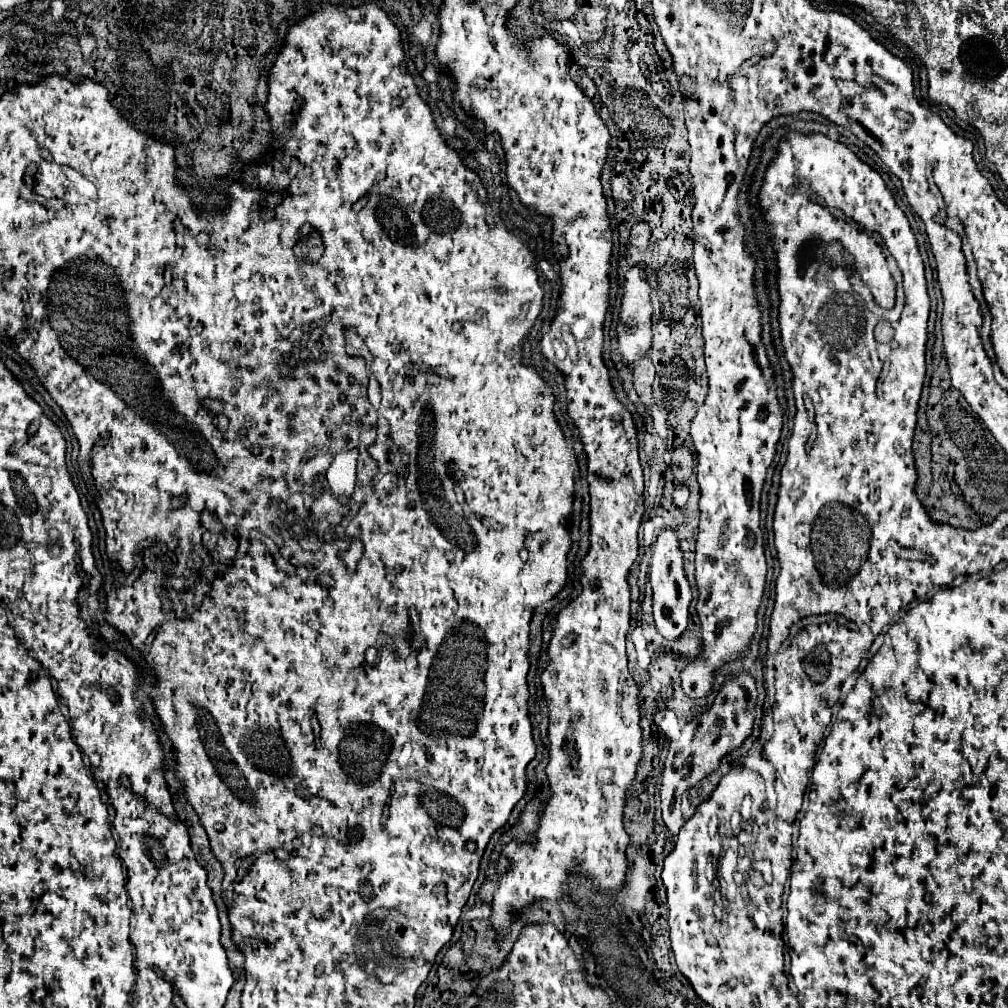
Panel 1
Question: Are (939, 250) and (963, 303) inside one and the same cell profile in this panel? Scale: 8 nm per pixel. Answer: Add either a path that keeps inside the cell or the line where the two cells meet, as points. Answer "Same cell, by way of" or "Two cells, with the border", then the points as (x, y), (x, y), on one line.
Same cell, by way of (950, 276)

